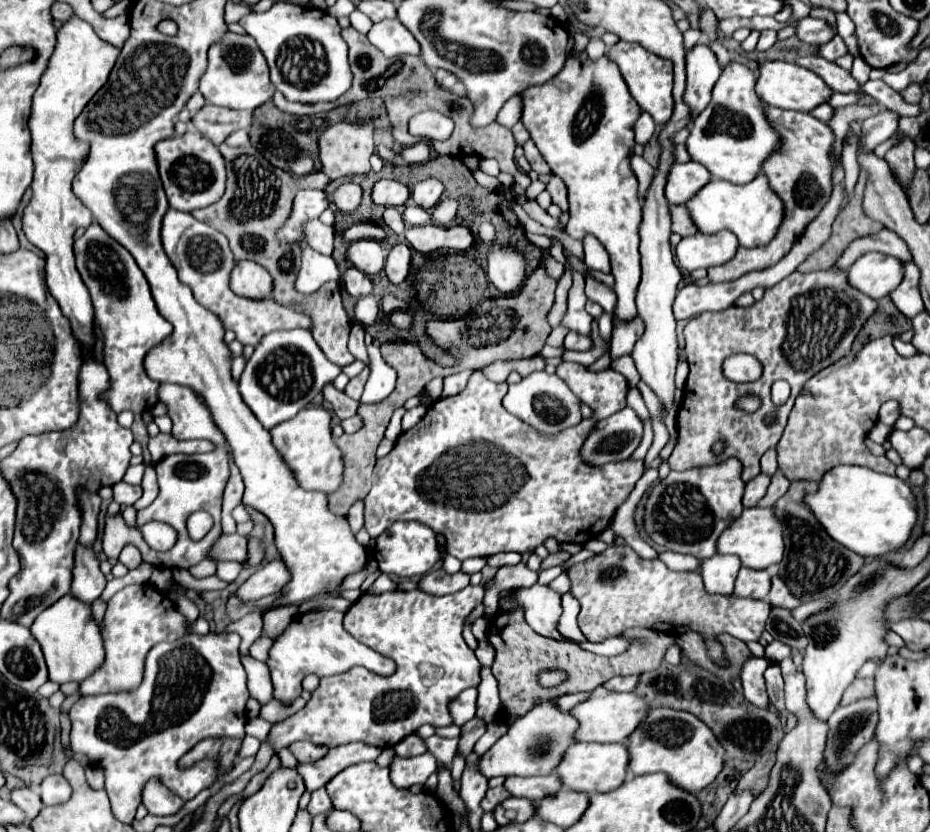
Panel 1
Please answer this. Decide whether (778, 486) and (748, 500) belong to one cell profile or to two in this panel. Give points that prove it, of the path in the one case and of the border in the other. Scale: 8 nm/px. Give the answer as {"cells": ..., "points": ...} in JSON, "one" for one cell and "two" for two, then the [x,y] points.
{"cells":"two","points":[[758,506],[758,503],[763,499],[763,496],[765,496],[767,488],[771,483],[770,477]]}

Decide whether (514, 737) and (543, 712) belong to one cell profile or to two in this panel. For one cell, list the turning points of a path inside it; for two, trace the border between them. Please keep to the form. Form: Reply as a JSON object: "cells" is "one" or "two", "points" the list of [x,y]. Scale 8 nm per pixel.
{"cells":"one","points":[[528,726]]}

